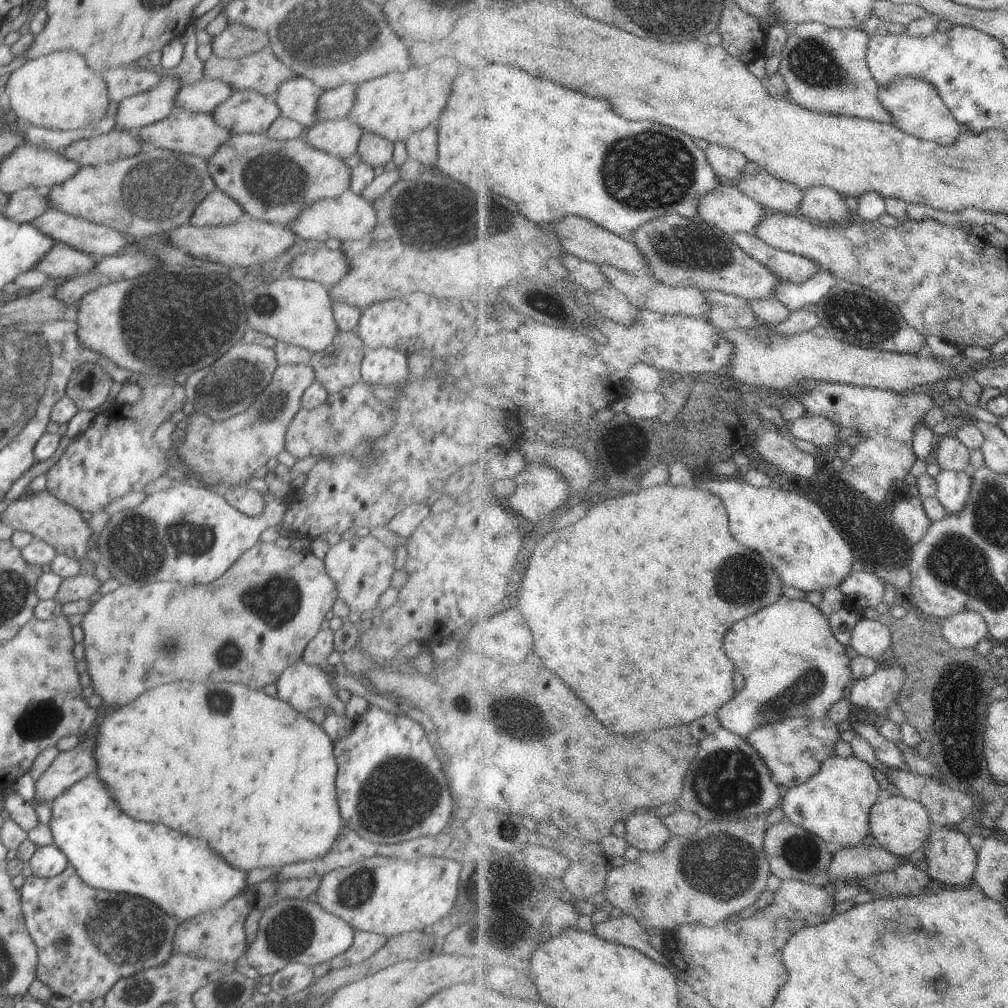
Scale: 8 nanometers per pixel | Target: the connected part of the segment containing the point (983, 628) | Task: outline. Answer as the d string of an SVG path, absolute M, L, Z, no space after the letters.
M962 611L947 618L943 631L948 642L959 649L972 648L989 634L986 619L976 611Z

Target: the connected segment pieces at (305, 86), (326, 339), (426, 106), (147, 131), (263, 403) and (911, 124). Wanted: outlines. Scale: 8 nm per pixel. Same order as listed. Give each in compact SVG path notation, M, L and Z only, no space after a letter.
M294 76L284 81L273 99L280 111L280 118L296 121L303 128L316 124L316 103L324 92L309 79Z
M284 276L274 279L274 292L272 282L266 284L266 296L272 298L272 294L274 294L274 332L272 332L272 312L258 314L258 328L254 320L247 318L246 322L250 322L248 328L272 336L274 340L306 348L310 352L320 352L330 346L330 342L336 336L336 324L332 318L333 308L329 292L326 292L324 286L320 286L316 281Z
M436 60L420 70L388 74L384 78L364 82L362 86L357 86L353 105L347 116L364 131L362 134L372 133L393 143L405 142L410 134L438 120L448 100L450 84L456 72L458 66L454 66L452 62Z
M178 107L161 121L156 121L139 129L137 137L142 143L154 145L162 150L172 151L180 155L197 156L207 160L228 137L232 136L227 129L222 128L214 120L211 114L191 113Z
M277 365L271 376L271 382L267 384L266 390L262 393L264 396L260 396L260 400L256 404L252 404L250 410L246 410L244 414L234 416L226 422L212 422L210 418L206 418L202 414L194 414L192 424L186 426L186 430L180 434L183 442L179 452L182 452L186 464L190 462L190 460L186 460L186 456L192 452L190 454L190 458L192 458L191 469L200 478L198 481L201 482L201 479L205 478L206 486L211 483L218 483L222 490L226 490L230 487L246 486L246 482L251 479L252 475L262 476L263 467L268 460L276 458L280 452L285 450L285 434L288 425L301 408L302 395L314 382L314 378L315 374L310 366Z
M908 77L898 79L893 85L880 85L880 98L889 110L893 122L900 130L917 136L923 141L932 141L941 145L955 143L959 138L961 124L947 108L947 103L940 96L939 89L926 79Z

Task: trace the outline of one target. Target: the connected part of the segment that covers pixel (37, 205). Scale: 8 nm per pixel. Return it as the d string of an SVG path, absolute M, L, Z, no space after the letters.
M25 188L9 196L3 215L19 223L31 222L46 209L47 190Z

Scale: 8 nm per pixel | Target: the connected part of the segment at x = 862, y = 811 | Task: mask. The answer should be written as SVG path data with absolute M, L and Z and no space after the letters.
M854 755L848 758L836 756L829 758L810 782L786 792L782 805L794 824L817 834L826 842L851 847L862 844L862 840L871 834L871 812L879 802L880 790L882 784L870 762Z

